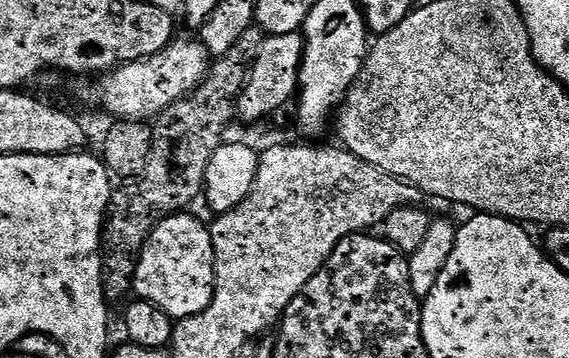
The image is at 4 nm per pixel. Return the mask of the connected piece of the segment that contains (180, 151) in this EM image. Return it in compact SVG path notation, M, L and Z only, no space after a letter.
M253 26L224 57L217 59L210 68L209 73L203 78L193 92L181 98L176 104L170 105L163 114L158 115L152 129L152 152L146 165L146 171L139 178L127 181L113 191L110 195L110 208L106 211L106 221L102 228L102 287L106 293L106 301L125 303L131 297L134 289L134 277L138 261L142 255L146 241L150 239L150 233L166 218L173 214L181 214L194 202L194 197L203 193L206 184L206 169L208 160L212 160L212 152L222 145L227 137L226 125L235 121L239 97L246 86L246 78L250 68L258 58L266 36L261 27Z

